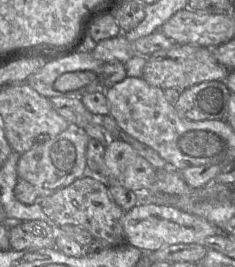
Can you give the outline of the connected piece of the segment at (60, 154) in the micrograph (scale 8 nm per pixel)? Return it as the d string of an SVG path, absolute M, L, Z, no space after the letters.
M69 124L63 132L43 143L33 145L30 150L20 155L17 163L18 179L23 179L34 187L37 199L70 185L87 173L86 148L90 139L83 128Z

